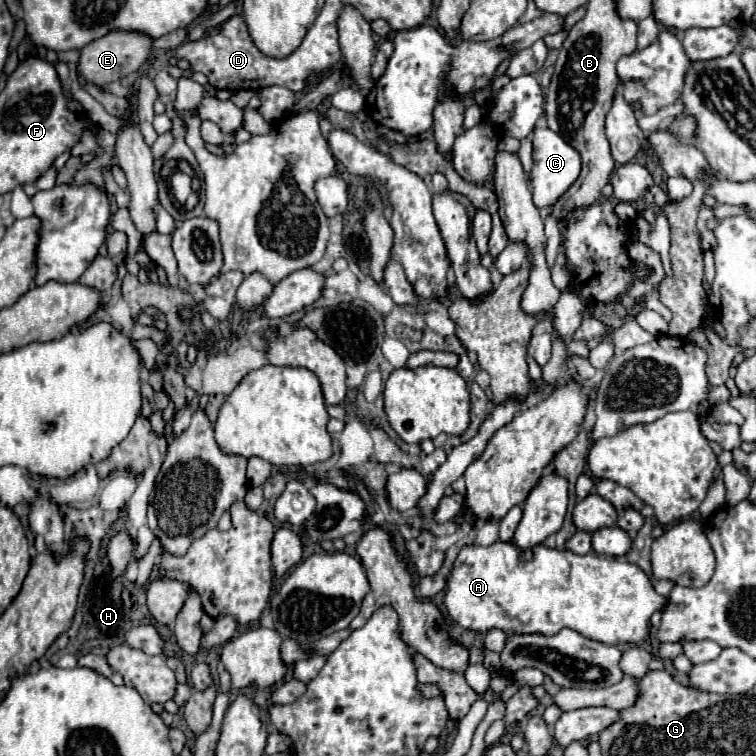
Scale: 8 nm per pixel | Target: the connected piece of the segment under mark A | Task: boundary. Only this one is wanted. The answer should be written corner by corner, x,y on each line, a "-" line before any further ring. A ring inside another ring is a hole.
496,542
492,546
464,546
454,562
454,568
450,572
448,578
448,588
446,588
446,596
444,596
444,604
448,608
448,614
464,628
476,630
476,632
486,632
492,628
500,628
504,632
524,632
524,634
532,634
532,632
540,632
544,636
554,636
556,632
560,632
562,628
572,628
576,632
580,632
582,636
596,640
596,642
604,642
604,644
640,644
644,638
648,638
650,634
650,616
656,610
662,610
666,606
666,598
656,594
650,578
642,572
642,568
638,568
632,562
626,560
618,560
618,558
610,558
610,556
600,556
600,554
574,554
572,550
552,550
546,546
536,546
534,548
534,558
528,562
520,560
520,550
512,544
512,542

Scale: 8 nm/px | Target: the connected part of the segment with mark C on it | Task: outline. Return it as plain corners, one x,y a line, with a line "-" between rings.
534,128
532,144
534,144
534,152
532,152
534,166
528,174
528,180
530,180
532,200
534,200
536,208
544,210
550,204
554,204
578,178
578,174
580,174
580,154
570,144
566,144
556,132
552,132
550,128

